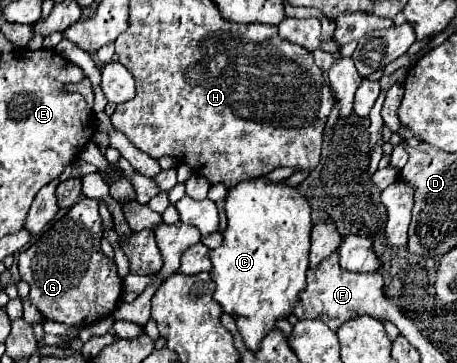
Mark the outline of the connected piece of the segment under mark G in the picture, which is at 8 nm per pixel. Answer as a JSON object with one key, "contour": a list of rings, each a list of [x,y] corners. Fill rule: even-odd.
{"contour":[[[82,199],[70,207],[70,211],[56,221],[48,231],[44,231],[26,251],[18,255],[18,269],[20,279],[30,285],[30,303],[50,321],[60,323],[82,323],[82,321],[98,321],[102,317],[112,315],[122,295],[122,279],[116,273],[116,263],[102,255],[100,251],[102,239],[102,221],[98,215],[98,201],[96,199]]]}

